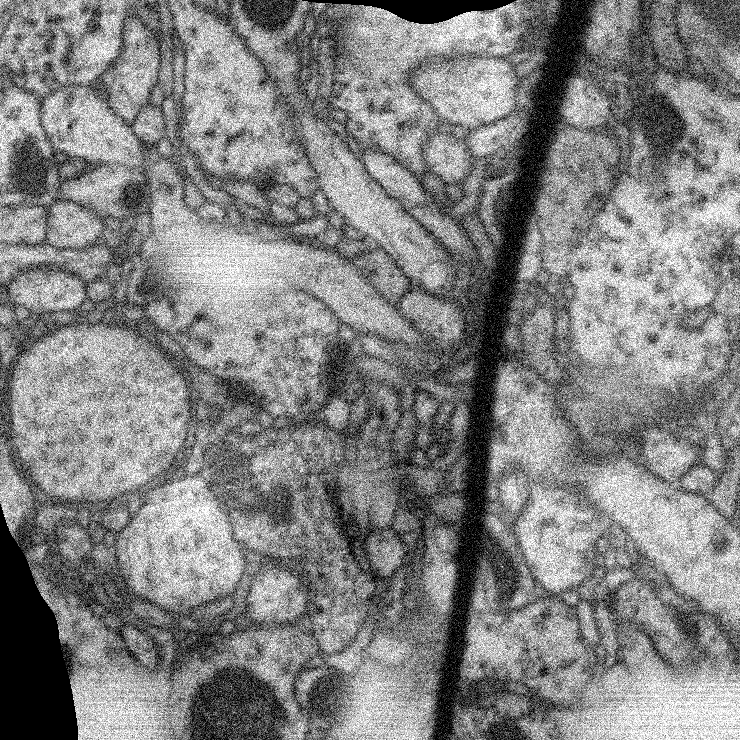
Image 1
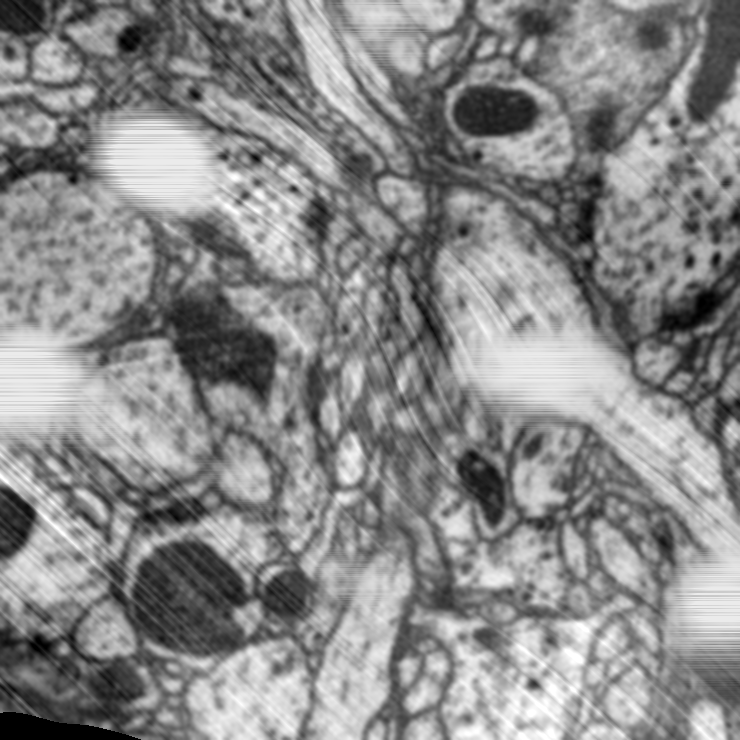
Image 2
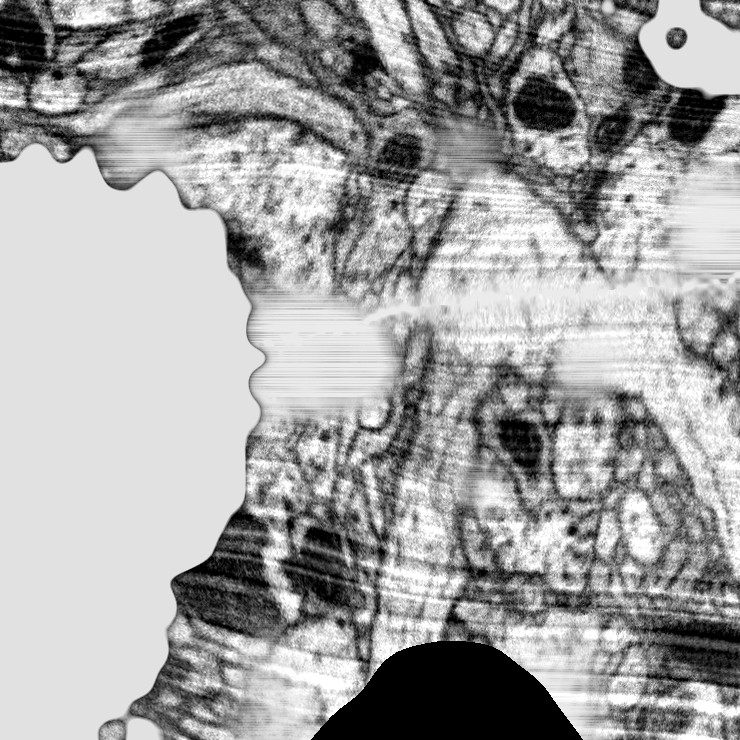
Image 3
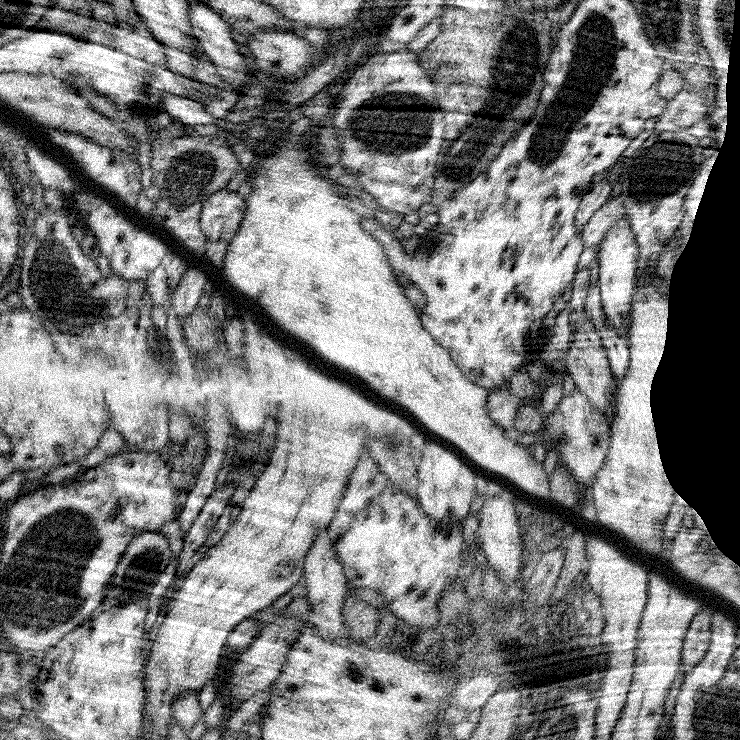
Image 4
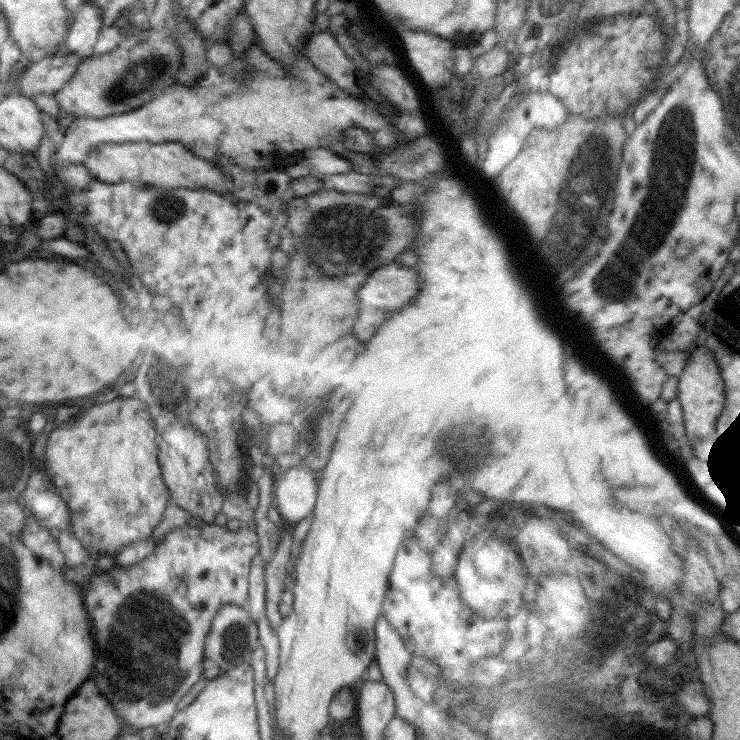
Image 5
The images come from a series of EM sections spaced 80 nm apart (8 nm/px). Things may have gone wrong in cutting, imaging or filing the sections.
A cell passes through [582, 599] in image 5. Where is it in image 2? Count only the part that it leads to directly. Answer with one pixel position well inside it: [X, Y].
[631, 573]

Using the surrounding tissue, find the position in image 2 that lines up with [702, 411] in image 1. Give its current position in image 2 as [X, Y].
[701, 319]

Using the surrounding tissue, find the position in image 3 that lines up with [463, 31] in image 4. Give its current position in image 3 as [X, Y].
[592, 42]

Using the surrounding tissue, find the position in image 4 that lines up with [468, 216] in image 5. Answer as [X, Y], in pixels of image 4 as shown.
[286, 152]

